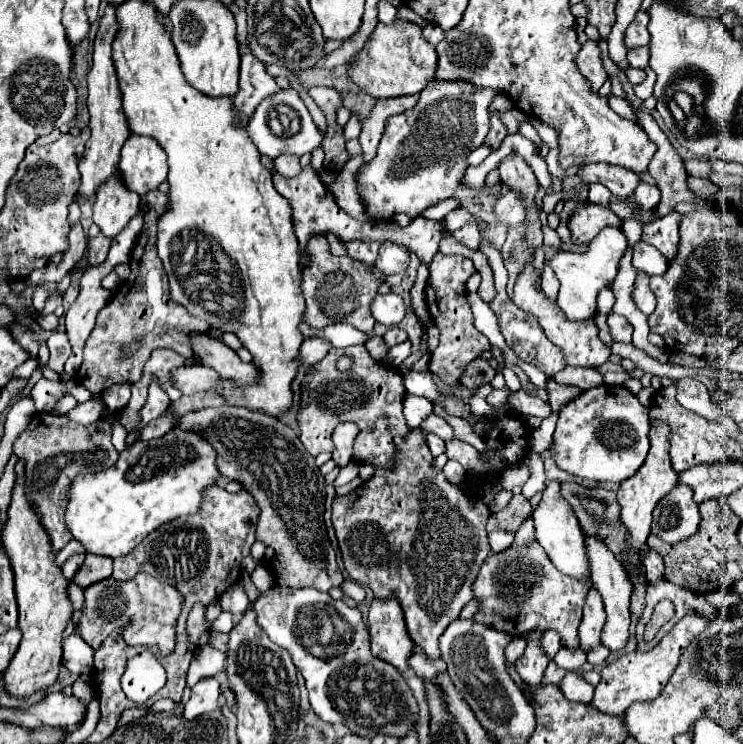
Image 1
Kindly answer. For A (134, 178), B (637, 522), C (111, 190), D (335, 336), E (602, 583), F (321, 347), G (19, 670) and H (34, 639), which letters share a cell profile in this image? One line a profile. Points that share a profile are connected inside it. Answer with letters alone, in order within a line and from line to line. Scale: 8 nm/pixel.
A
B
C
D
E
F
G H

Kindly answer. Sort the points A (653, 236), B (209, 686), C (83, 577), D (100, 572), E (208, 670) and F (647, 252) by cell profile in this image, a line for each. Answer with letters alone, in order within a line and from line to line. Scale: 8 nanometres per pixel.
A
B
C D
E
F

